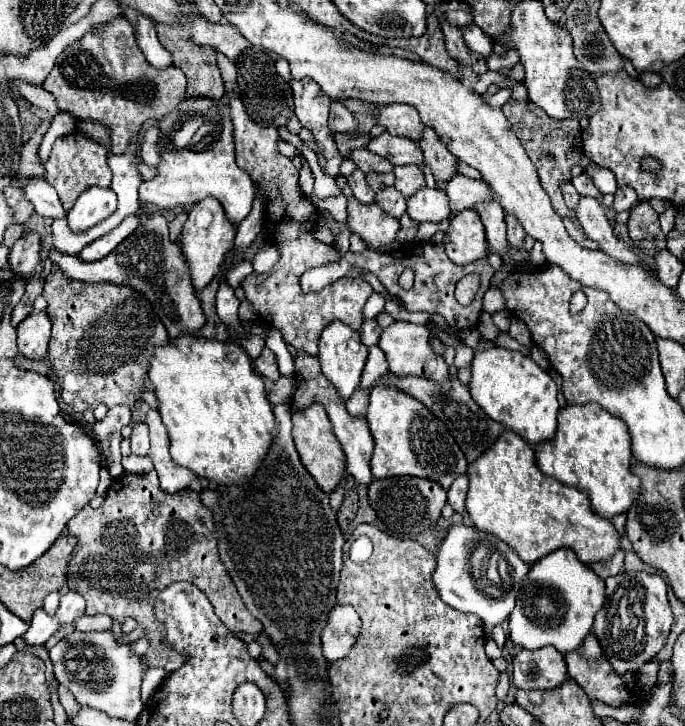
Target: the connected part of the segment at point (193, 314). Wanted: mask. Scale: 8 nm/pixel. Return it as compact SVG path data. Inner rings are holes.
M162 213L148 215L146 221L138 225L138 231L134 231L134 235L126 237L110 255L106 255L100 261L86 263L74 255L66 255L56 249L50 249L48 259L54 265L58 265L64 275L68 275L70 279L76 279L76 281L86 281L86 283L106 281L106 283L114 283L114 285L134 287L140 295L144 295L158 309L160 321L164 323L170 339L178 337L182 331L194 333L204 325L204 313L200 311L200 301L192 293L194 289L190 285L188 265L182 257L180 247L174 241L170 241L170 237L168 237L168 221L164 219ZM170 271L176 271L180 275L180 279L172 287L166 285L166 281L164 281L164 275Z

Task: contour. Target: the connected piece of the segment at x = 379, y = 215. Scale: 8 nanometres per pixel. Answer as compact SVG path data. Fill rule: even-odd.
M356 199L348 201L348 225L352 233L358 233L370 249L386 249L392 251L400 247L396 235L400 231L400 221L386 211L382 211L376 203L362 205Z

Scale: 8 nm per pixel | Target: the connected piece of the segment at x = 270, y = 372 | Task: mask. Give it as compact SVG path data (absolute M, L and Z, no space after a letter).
M264 349L264 351L262 351L262 355L254 361L254 367L256 367L256 371L258 371L262 377L266 377L266 379L270 379L270 381L276 381L276 379L280 377L276 357L274 357L274 353L272 353L270 349Z

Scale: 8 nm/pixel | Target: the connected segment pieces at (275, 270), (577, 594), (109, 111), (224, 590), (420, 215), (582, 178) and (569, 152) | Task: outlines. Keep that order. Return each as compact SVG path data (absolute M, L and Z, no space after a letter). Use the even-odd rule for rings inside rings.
M230 95L228 109L234 125L234 143L236 143L236 163L240 169L244 169L256 185L262 185L270 201L264 207L264 228L280 249L278 263L268 273L252 273L242 281L242 287L246 291L246 299L254 305L256 313L272 327L282 331L284 341L294 351L306 351L308 355L318 355L318 339L322 329L330 321L342 321L344 325L352 329L360 329L364 317L362 309L366 299L372 295L372 287L364 279L348 279L342 277L334 281L332 285L324 287L318 293L304 293L300 289L300 275L312 267L318 267L322 263L337 261L339 251L334 245L326 245L318 239L314 239L312 231L318 219L316 207L306 199L306 195L300 191L298 185L298 169L294 167L290 157L284 157L278 153L278 131L276 127L262 127L254 123L240 97Z
M556 549L550 555L542 557L540 561L536 561L530 567L530 573L524 577L522 583L522 591L518 595L516 607L510 613L510 639L518 645L518 647L526 647L526 649L540 649L546 645L554 645L556 649L560 649L560 653L568 653L574 651L582 639L586 637L586 633L592 627L594 615L596 611L602 607L606 599L606 591L604 591L604 581L582 561L578 561L578 557L574 555L572 549ZM534 595L550 595L556 601L560 601L560 607L564 609L560 615L560 623L548 627L548 625L540 625L534 623L528 613L526 607L532 607L532 597Z
M122 15L96 27L94 31L88 31L82 39L78 39L78 43L66 47L66 51L62 51L62 55L56 59L56 65L42 87L56 97L60 111L74 115L76 119L94 119L108 125L112 129L112 153L124 153L130 137L140 129L142 123L170 115L178 109L178 103L186 99L186 75L174 65L166 69L150 67L136 43L134 25L128 19L122 19Z
M156 471L142 473L142 475L124 473L122 477L114 479L110 489L106 491L104 503L98 509L92 509L90 505L86 509L82 509L76 517L72 517L68 521L66 533L78 539L76 549L70 555L70 563L68 563L68 573L70 573L68 587L72 591L78 591L86 599L86 615L106 613L120 625L126 619L134 619L144 629L144 633L150 631L150 647L148 647L148 653L142 657L142 663L146 663L148 667L162 667L170 673L184 663L180 653L174 653L172 649L162 645L162 639L160 639L162 631L160 631L160 625L156 623L154 611L152 611L156 595L174 581L190 581L200 591L204 591L206 597L210 599L210 603L214 605L218 619L226 625L228 631L232 631L232 633L246 631L252 635L262 631L262 623L258 619L254 619L250 615L250 611L244 607L226 567L222 565L222 561L218 557L216 537L214 537L214 521L212 521L210 509L204 507L202 501L198 499L198 493L194 493L190 489L184 489L182 493L176 493L176 495L162 491Z
M420 189L416 195L408 199L406 213L418 223L440 223L444 219L452 219L454 213L450 211L450 203L440 189Z
M586 173L574 177L574 179L572 179L572 185L574 185L576 191L578 191L580 195L584 195L584 197L598 197L598 195L600 195L598 189L592 185L592 181L590 181L590 177L588 177Z
M506 101L504 107L502 107L512 131L518 135L522 147L526 149L528 157L532 159L536 171L538 171L538 177L540 177L540 183L544 187L544 191L550 195L552 199L552 207L554 211L564 219L564 225L566 225L566 231L568 235L580 243L582 247L586 249L598 249L596 243L592 243L590 239L586 239L578 219L576 219L576 213L572 209L566 207L564 199L562 199L562 183L568 183L572 179L570 175L570 169L574 165L580 163L582 159L582 139L580 139L580 123L576 119L550 119L538 105L530 103L530 101Z

